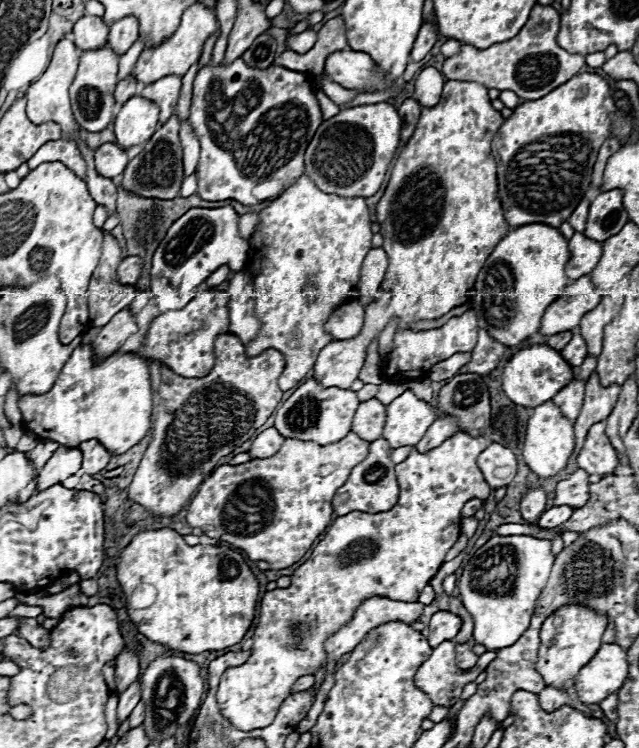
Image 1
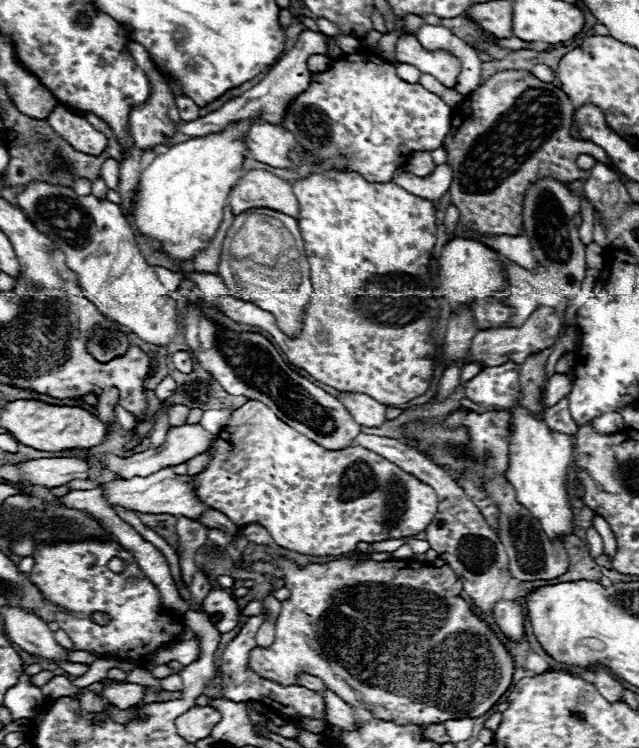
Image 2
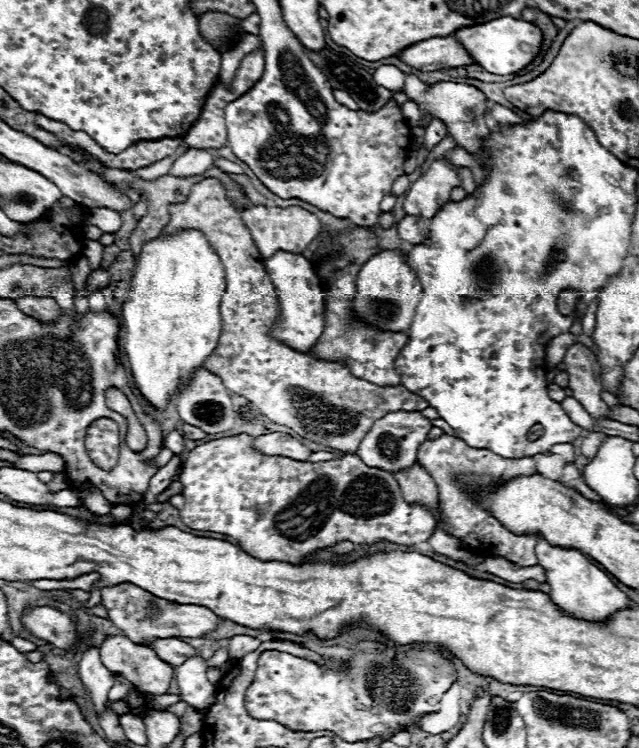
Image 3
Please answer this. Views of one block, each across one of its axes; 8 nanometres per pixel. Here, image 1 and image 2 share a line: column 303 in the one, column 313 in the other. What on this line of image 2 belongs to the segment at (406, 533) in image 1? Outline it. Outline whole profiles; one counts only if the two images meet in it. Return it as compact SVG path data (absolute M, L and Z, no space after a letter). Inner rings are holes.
M352 554L328 564L308 564L300 568L292 560L278 558L286 574L284 580L290 598L282 602L282 612L276 620L276 640L268 648L258 646L250 652L250 670L282 686L298 684L296 676L300 672L318 676L348 704L374 706L368 708L374 718L392 720L402 726L428 726L486 714L510 688L514 660L504 642L472 612L470 604L460 596L452 596L452 586L456 584L452 568L448 564L434 568L416 560L356 562L358 554ZM400 562L404 562L406 568L400 568ZM343 680L348 682L350 690L344 688Z

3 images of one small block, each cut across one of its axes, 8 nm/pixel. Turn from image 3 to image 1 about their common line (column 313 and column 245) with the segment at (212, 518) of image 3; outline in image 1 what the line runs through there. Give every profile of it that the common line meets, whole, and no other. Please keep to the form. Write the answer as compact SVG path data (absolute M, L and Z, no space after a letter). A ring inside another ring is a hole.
M356 434L344 436L340 442L320 446L316 442L304 442L296 438L286 438L282 448L272 458L250 460L238 466L218 466L198 488L196 496L186 508L186 520L192 528L202 528L202 532L218 542L228 542L246 552L250 560L266 560L272 570L288 568L298 562L314 544L314 540L332 522L332 498L334 492L348 480L350 470L360 464L368 454L368 442L360 440Z

